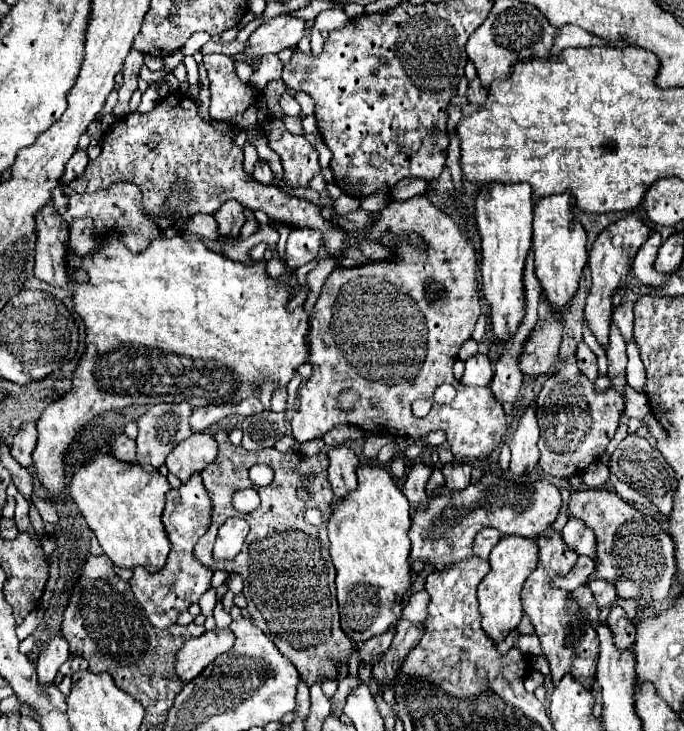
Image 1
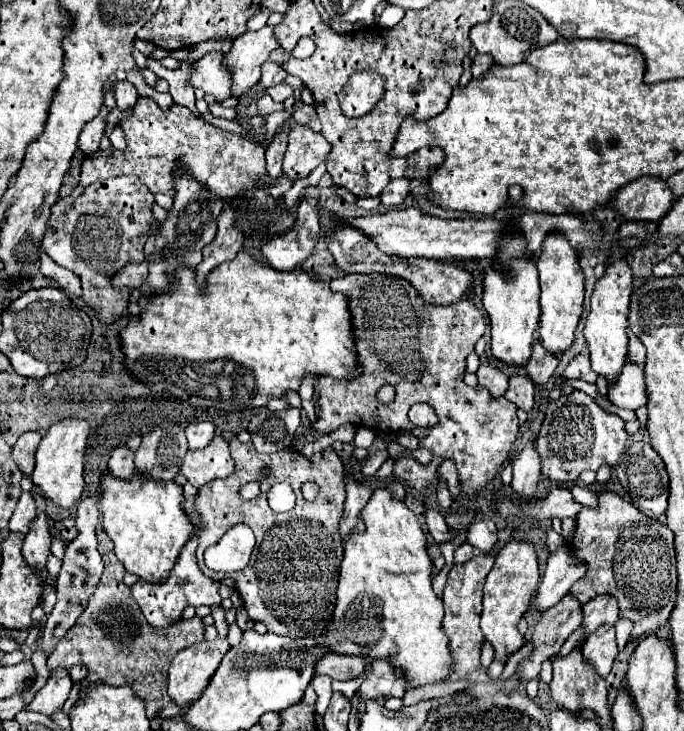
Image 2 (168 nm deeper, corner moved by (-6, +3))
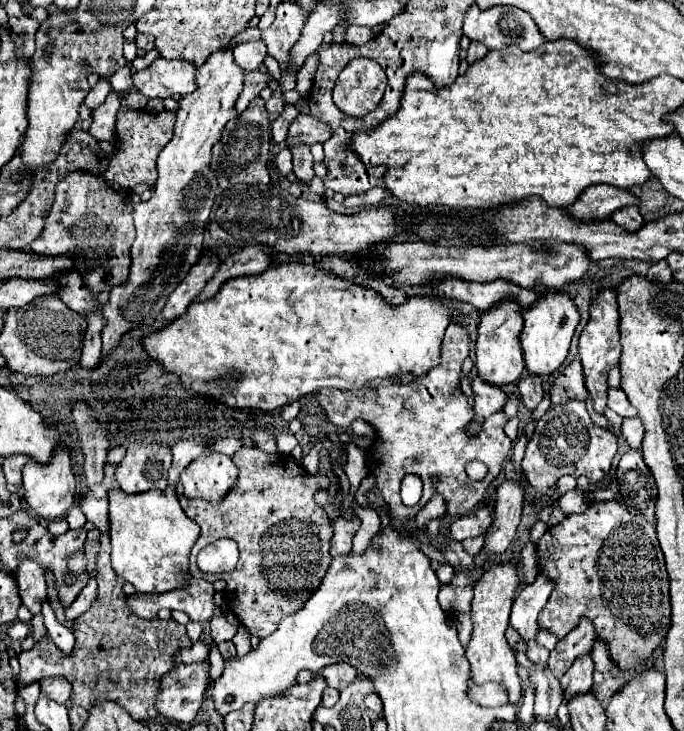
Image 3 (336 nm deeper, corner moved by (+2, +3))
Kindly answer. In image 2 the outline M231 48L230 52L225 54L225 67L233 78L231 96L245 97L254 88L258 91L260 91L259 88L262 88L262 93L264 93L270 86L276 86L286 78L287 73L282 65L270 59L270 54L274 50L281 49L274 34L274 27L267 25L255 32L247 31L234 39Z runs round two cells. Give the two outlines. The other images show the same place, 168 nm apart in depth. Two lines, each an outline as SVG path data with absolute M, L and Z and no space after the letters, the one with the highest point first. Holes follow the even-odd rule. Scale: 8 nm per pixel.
M274 27L247 31L234 39L232 49L225 54L225 67L232 74L231 96L245 97L256 88L261 78L261 67L270 59L270 54L281 49L274 34Z
M269 59L261 67L261 78L257 82L256 90L260 91L259 88L262 88L262 93L264 93L270 86L276 86L283 82L286 76L287 73L282 68L282 65Z

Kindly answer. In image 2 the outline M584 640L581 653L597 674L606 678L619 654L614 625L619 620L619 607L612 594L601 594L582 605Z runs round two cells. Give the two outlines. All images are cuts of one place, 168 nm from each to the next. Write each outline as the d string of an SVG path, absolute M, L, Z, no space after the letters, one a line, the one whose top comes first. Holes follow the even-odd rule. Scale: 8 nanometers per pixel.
M601 594L582 605L584 637L589 636L602 625L615 625L619 620L619 607L612 594Z
M602 625L580 643L581 653L597 674L606 678L619 654L614 625Z

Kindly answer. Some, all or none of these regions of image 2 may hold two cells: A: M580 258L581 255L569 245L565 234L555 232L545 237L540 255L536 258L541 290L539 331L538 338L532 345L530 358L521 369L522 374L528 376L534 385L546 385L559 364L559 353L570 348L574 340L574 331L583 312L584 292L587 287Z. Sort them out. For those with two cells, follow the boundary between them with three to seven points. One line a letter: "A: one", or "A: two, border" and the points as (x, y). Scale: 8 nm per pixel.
A: two, border (537, 338), (545, 349), (558, 355)

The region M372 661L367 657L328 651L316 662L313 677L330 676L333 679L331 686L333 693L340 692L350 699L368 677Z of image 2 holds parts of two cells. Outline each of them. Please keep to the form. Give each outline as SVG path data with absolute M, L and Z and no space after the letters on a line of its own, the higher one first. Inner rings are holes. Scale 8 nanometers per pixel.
M328 651L315 664L313 677L330 676L333 680L348 681L363 673L363 657Z
M363 657L363 673L360 673L359 677L352 678L348 681L333 680L331 686L333 693L340 692L344 695L347 695L347 698L352 698L353 694L359 691L363 680L368 677L370 668L372 666L372 661L372 659Z

